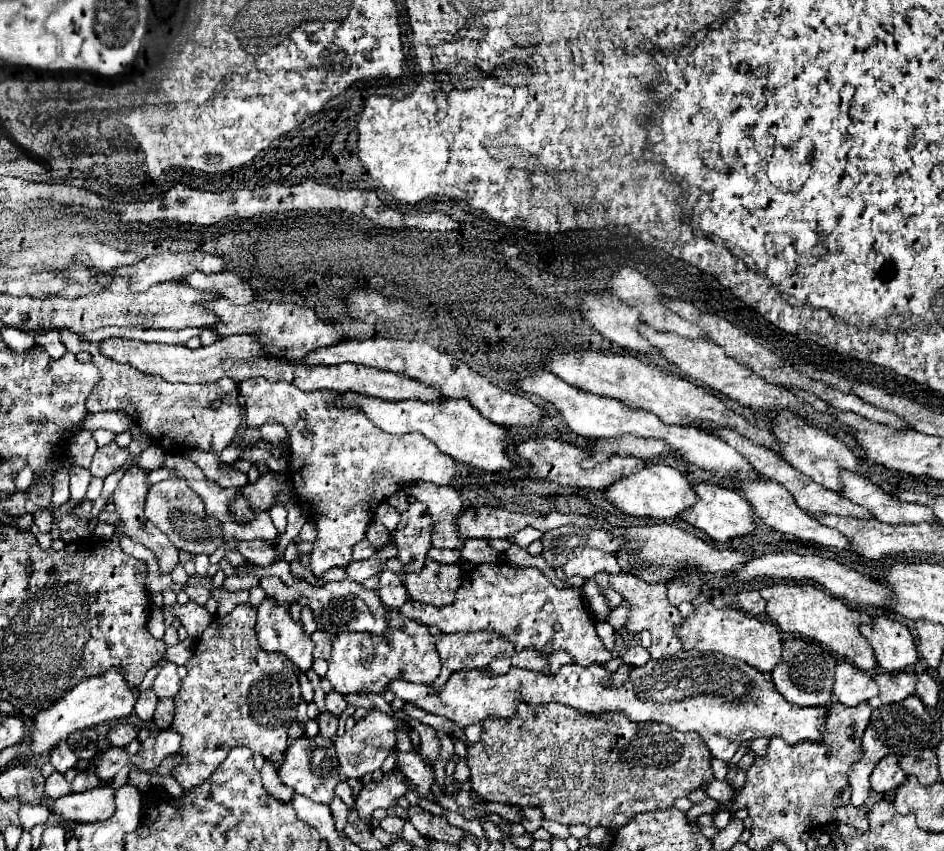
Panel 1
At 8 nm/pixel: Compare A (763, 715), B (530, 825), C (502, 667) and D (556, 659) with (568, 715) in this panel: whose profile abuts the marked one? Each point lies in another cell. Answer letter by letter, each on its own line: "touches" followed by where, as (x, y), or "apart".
A: touches (657, 721)
B: touches (535, 806)
C: apart
D: apart

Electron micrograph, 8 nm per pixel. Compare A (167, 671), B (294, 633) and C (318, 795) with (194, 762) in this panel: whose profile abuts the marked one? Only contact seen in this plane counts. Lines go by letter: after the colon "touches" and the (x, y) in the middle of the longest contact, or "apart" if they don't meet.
A: touches (178, 690)
B: touches (271, 651)
C: touches (285, 750)

